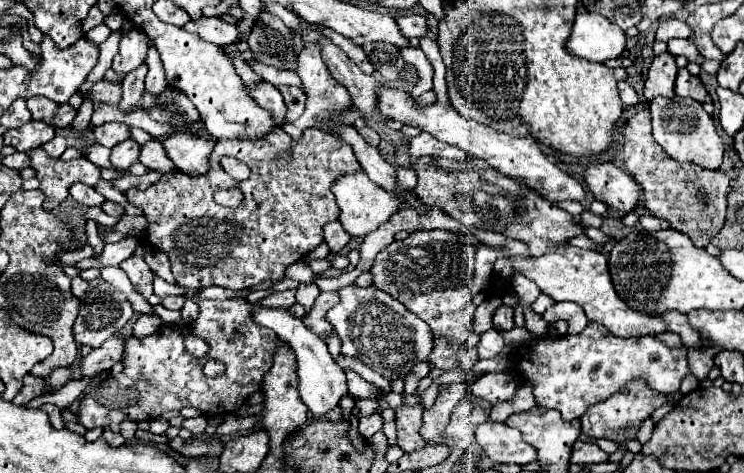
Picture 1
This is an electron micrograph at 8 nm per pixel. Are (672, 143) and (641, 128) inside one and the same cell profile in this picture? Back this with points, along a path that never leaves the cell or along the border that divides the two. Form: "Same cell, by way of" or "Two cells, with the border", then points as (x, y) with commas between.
Two cells, with the border (646, 106), (652, 117), (654, 140), (672, 160), (684, 164), (693, 164), (701, 169), (720, 170)

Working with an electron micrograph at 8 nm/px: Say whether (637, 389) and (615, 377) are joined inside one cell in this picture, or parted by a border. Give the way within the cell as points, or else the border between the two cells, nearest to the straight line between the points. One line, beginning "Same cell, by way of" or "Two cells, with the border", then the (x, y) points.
Two cells, with the border (580, 420), (587, 412), (587, 409), (611, 398), (629, 381), (636, 378), (643, 378), (651, 386), (651, 389), (666, 395)

